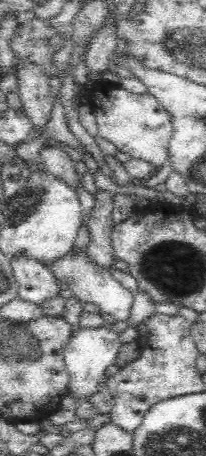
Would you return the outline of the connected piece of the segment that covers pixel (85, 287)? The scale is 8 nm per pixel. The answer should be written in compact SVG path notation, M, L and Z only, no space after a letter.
M84 251L79 254L70 252L63 259L49 263L47 267L53 272L53 275L56 276L62 286L69 288L83 304L91 303L99 307L101 312L113 316L119 322L119 327L125 326L126 322L130 320L134 295L127 288L123 288L109 271L105 271L97 265L91 265L87 252Z

